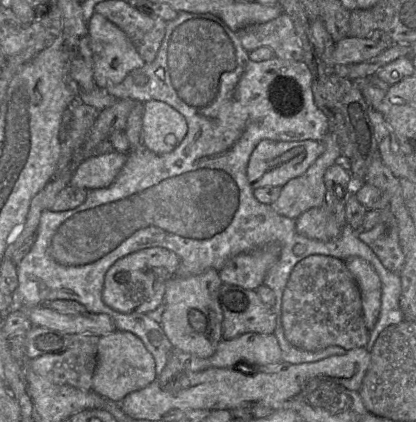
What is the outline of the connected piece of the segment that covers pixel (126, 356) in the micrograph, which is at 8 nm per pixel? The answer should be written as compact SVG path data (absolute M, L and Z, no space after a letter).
M116 330L100 337L98 361L92 386L96 393L105 399L121 402L128 394L147 387L156 378L155 359L135 334Z

